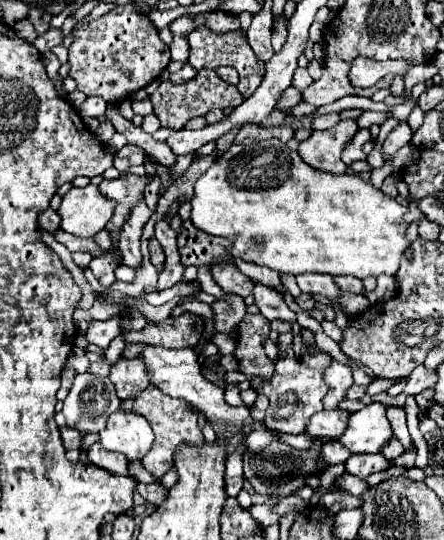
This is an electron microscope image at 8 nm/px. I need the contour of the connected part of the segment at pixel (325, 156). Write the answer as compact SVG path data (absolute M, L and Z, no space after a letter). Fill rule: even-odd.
M340 121L336 127L326 131L314 131L312 137L304 143L300 143L300 157L304 163L318 171L326 171L332 175L346 173L346 165L342 163L340 155L344 149L344 143L354 137L358 131L356 121Z

